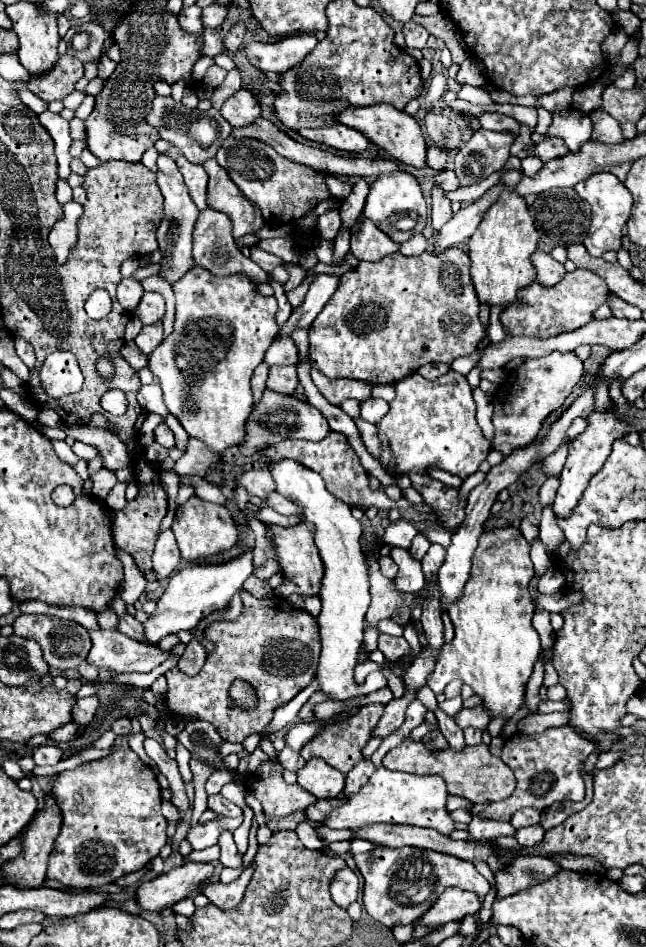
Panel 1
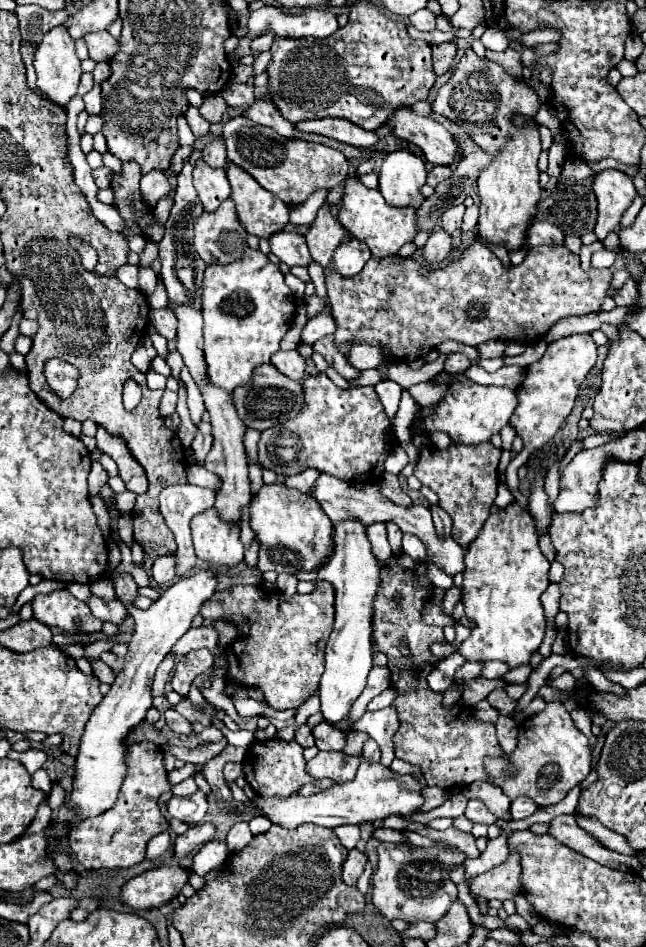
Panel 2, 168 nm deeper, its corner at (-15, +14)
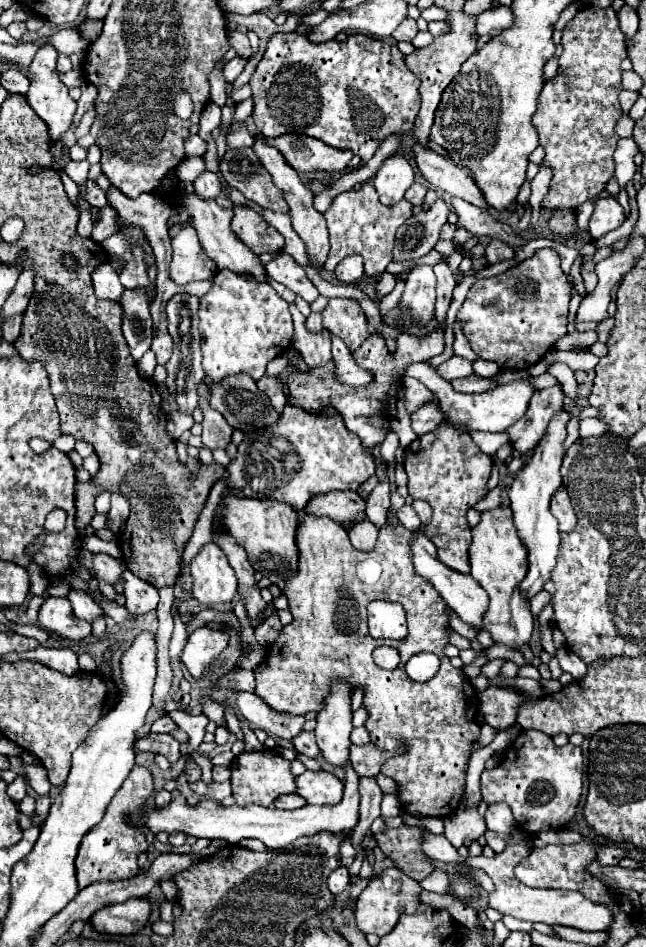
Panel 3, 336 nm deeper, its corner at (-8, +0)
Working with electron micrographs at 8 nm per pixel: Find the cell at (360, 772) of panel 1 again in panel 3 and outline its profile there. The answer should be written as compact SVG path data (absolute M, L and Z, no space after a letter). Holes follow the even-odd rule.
M364 744L364 746L350 746L350 760L358 776L368 776L374 778L380 774L382 764L390 758L390 752L382 752L374 744Z

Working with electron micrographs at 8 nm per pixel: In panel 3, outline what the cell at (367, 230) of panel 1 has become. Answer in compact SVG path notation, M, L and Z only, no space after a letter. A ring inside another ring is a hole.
M364 182L360 190L348 190L334 198L332 206L324 212L328 232L330 232L330 256L324 264L328 272L334 272L336 264L350 254L360 254L364 258L364 270L368 276L382 274L384 268L392 262L392 242L396 236L398 226L404 224L412 216L412 204L400 200L390 208L384 206L370 182Z

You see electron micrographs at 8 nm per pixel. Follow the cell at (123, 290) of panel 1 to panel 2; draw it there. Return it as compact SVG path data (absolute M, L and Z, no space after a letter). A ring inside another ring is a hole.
M125 264L123 268L119 268L117 278L119 278L127 288L139 288L139 266Z

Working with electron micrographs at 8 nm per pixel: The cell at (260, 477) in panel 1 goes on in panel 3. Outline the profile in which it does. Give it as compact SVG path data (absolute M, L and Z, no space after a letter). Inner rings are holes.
M340 490L324 494L324 498L312 498L312 502L308 502L304 512L316 516L330 516L344 526L346 522L356 524L366 518L364 500L356 492L340 492Z

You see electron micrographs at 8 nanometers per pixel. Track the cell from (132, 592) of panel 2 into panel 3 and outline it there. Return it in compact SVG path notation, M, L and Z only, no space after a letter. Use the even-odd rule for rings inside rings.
M94 554L94 570L98 574L98 578L102 578L104 582L116 582L120 580L120 574L124 572L124 562L116 560L108 554Z

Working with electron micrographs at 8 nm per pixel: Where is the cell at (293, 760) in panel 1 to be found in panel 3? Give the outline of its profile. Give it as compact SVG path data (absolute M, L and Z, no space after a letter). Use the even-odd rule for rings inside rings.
M238 692L236 706L238 706L238 712L242 714L242 718L250 726L266 730L268 734L276 734L286 740L292 740L296 734L300 734L302 724L306 722L304 716L280 714L276 710L270 710L270 706L252 692Z

